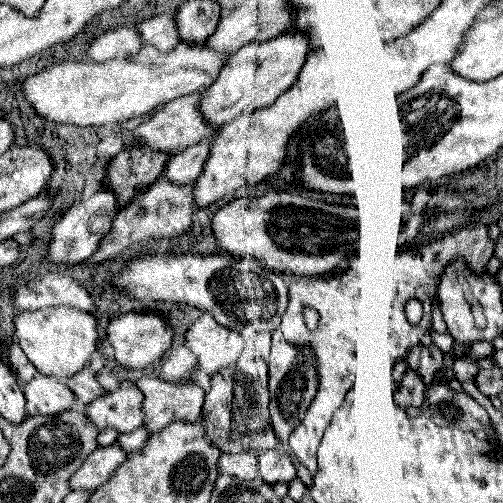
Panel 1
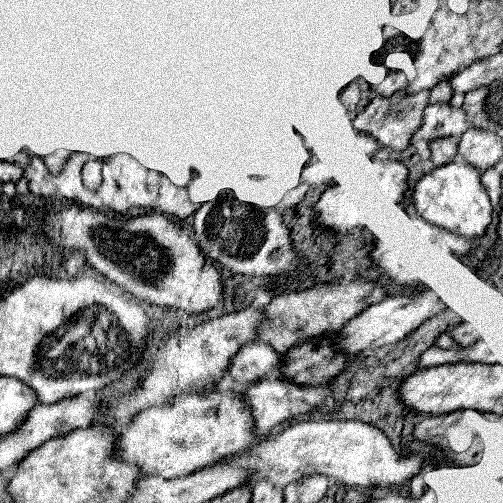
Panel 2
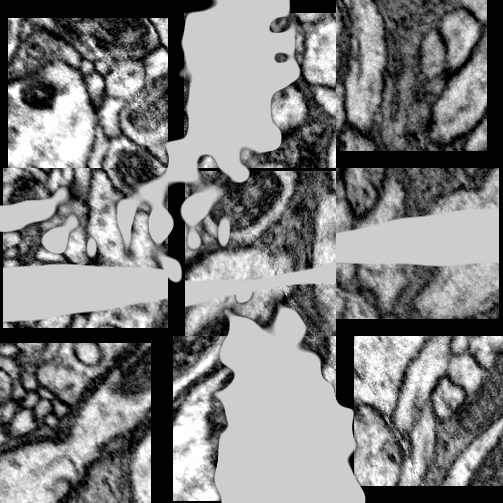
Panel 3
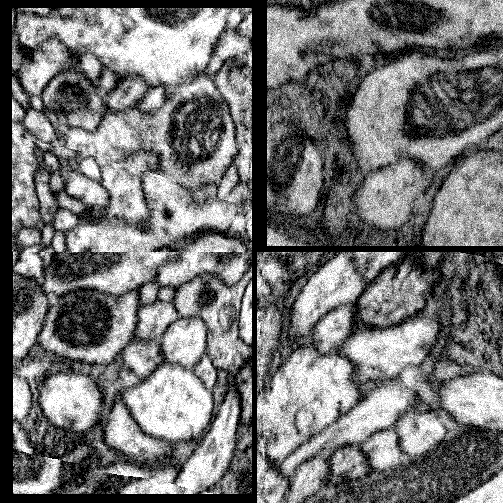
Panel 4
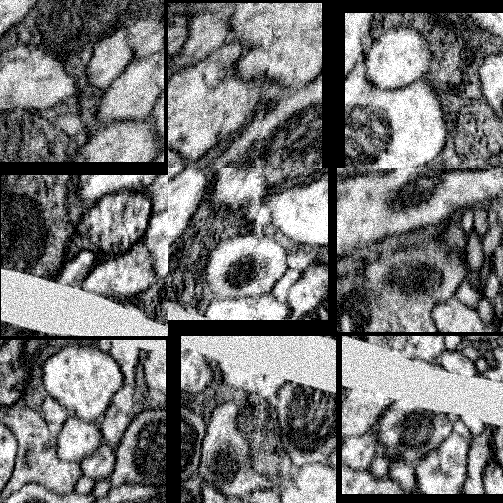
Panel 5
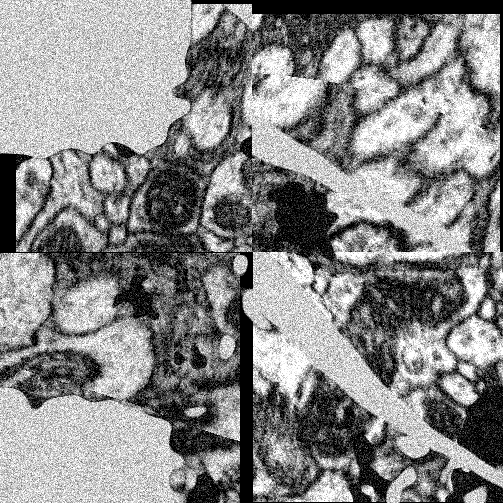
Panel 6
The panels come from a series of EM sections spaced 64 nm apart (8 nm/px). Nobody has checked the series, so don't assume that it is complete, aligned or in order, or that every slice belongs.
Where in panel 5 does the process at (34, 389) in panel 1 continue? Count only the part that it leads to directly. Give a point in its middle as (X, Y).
(79, 439)

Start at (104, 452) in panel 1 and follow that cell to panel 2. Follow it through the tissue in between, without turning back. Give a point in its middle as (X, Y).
(484, 70)

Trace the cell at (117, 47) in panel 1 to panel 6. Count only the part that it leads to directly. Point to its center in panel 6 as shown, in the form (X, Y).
(340, 61)

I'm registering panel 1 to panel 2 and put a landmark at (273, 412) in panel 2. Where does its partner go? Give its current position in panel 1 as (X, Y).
(163, 123)

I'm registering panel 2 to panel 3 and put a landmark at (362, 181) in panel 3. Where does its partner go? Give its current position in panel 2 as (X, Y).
(316, 359)

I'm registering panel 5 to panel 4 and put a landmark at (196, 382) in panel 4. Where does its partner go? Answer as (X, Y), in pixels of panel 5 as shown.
(63, 400)

